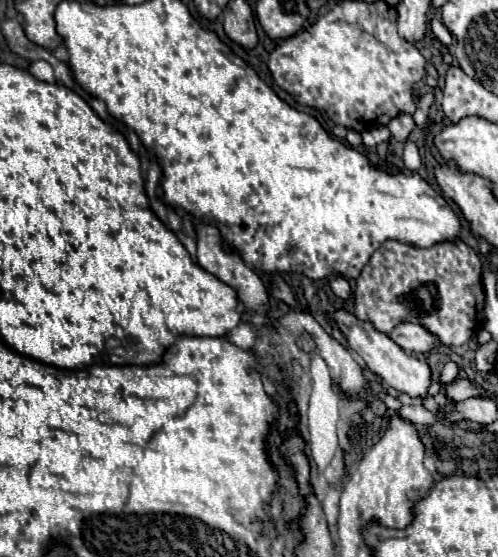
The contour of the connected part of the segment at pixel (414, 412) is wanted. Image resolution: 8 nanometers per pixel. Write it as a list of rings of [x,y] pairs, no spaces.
[[[386,394],[384,402],[388,404],[390,410],[396,410],[400,414],[400,418],[412,422],[412,424],[432,424],[436,420],[436,414],[430,410],[424,410],[422,406],[406,406],[400,400],[396,400],[394,396]]]

